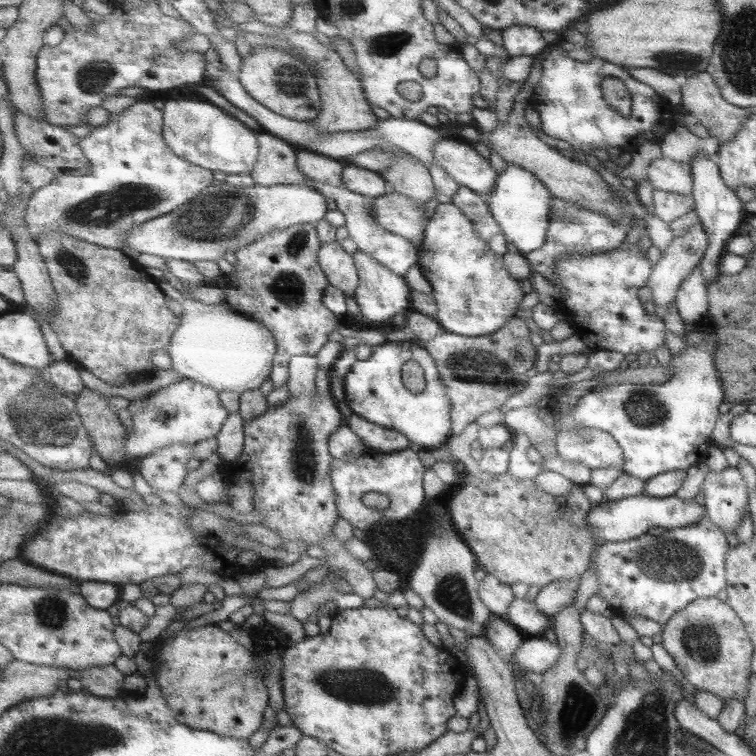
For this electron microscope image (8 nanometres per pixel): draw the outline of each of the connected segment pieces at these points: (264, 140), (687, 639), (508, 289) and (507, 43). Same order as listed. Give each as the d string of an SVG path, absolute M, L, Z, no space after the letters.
M262 129L258 143L260 155L251 172L257 185L309 184L297 164L299 147Z
M716 597L692 600L685 608L669 617L669 620L662 626L660 636L662 647L672 657L675 666L681 671L687 682L696 688L696 691L715 694L723 702L731 697L745 698L753 648L740 618L726 602Z
M454 203L439 204L431 217L429 226L425 232L425 239L420 246L420 267L433 285L433 296L437 302L437 320L441 323L443 331L462 334L467 337L488 336L495 333L501 326L508 324L509 317L515 316L515 312L523 294L518 280L514 279L503 266L501 256L493 254L489 246L475 230L475 224L465 216Z
M511 25L501 29L503 50L511 57L528 56L535 58L549 46L538 30L525 25Z

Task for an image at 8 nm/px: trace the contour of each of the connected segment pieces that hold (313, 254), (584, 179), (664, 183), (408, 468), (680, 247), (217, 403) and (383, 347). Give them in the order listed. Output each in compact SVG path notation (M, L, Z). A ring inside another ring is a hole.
M312 223L273 230L239 248L235 252L235 271L231 274L221 273L216 278L216 286L222 289L228 307L258 320L275 335L277 354L271 376L277 388L290 383L291 358L297 354L317 356L329 342L329 334L340 324L340 316L329 310L324 302L330 282L320 263L321 246L318 228Z
M537 58L533 60L533 66L531 66L529 75L521 84L521 90L513 96L513 106L509 111L509 115L507 115L507 119L503 123L498 123L491 133L483 133L481 127L474 122L463 125L464 141L470 144L481 142L481 144L487 146L490 152L499 154L506 163L523 166L525 170L529 170L531 174L536 175L555 198L561 198L566 202L570 202L570 204L574 204L574 206L581 206L588 210L605 213L611 219L623 217L619 216L619 213L621 213L620 201L615 201L612 198L610 187L597 171L587 166L584 161L575 161L567 153L548 146L529 129L529 125L527 125L525 117L523 117L523 110L528 104L533 89L539 84L541 60Z
M661 156L647 165L646 172L646 180L653 189L683 196L692 194L691 166L688 162L675 162Z
M369 450L367 454L355 462L332 462L333 487L337 490L337 506L341 517L361 531L373 528L375 522L381 520L405 520L411 518L427 501L424 488L424 477L428 472L421 456L413 450L382 453ZM381 494L389 498L389 504L384 509L376 509L364 503L366 496Z
M697 221L693 227L689 227L682 237L674 237L659 257L659 261L652 266L651 274L645 282L645 286L651 291L651 299L653 305L660 315L667 310L668 306L675 300L677 289L681 285L681 281L691 273L691 269L697 265L705 248L707 248L707 234L703 233L701 223Z
M184 378L151 391L144 400L144 406L132 416L133 425L125 442L125 462L135 462L176 444L197 444L217 438L229 416L219 391L195 380Z
M408 340L403 343L383 342L373 348L373 356L369 360L356 360L345 376L346 402L349 408L358 416L366 418L384 429L403 434L418 447L424 450L431 450L444 446L453 436L452 434L452 399L448 396L447 384L441 380L441 370L435 362L435 358L427 347L421 348L415 340ZM415 360L425 372L425 389L419 394L413 394L403 384L403 366L405 362Z

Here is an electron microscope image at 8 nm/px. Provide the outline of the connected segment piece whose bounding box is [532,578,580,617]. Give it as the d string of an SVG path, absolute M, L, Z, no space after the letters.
M577 578L577 580L563 580L563 582L545 584L532 600L535 608L545 616L558 616L560 610L567 605L567 601L575 596L579 582L580 580Z

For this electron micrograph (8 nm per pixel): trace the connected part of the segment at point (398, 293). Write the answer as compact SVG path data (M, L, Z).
M358 250L353 254L361 276L361 284L357 287L355 297L365 320L369 324L387 324L394 320L397 314L403 314L405 310L412 309L412 288L406 278L401 274L395 274L387 266L383 266L373 254L365 254Z

